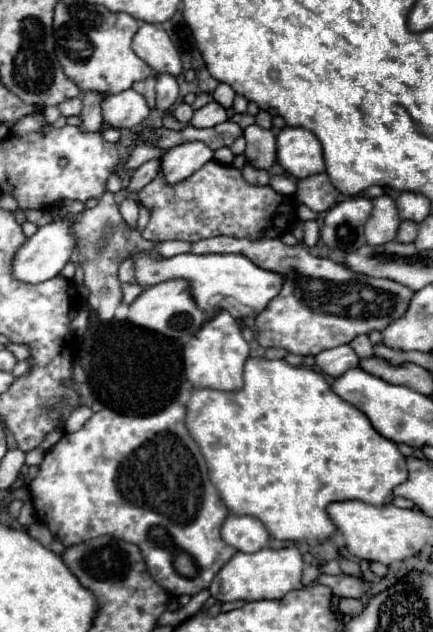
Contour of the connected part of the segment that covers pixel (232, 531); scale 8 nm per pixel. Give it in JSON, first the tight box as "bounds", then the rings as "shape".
{"bounds":[221,515,271,553],"shape":[[[229,515],[227,521],[223,523],[221,535],[227,545],[231,545],[243,553],[261,551],[261,549],[269,547],[269,539],[271,539],[265,525],[259,523],[259,519],[249,517],[249,515],[243,515],[243,517]]]}

